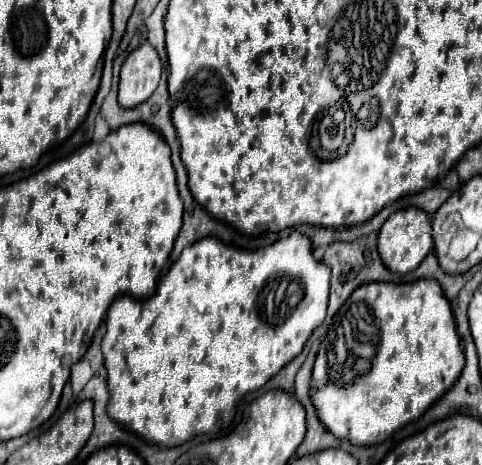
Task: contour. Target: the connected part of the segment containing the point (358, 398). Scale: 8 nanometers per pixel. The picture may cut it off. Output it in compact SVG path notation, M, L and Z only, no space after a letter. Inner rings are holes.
M435 280L363 284L339 308L319 346L311 376L311 400L319 420L335 438L349 440L355 446L373 446L385 442L401 426L419 420L455 384L463 364L465 352L457 336L453 312Z

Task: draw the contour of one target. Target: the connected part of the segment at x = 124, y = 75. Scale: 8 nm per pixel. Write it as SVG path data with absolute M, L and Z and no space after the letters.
M145 42L133 50L123 62L119 76L119 106L135 108L155 92L161 76L161 60L157 50Z

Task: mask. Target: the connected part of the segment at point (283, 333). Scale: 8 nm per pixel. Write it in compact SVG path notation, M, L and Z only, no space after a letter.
M291 232L287 238L277 240L271 246L259 248L259 250L239 250L235 246L227 246L215 236L205 236L193 244L189 244L179 260L169 268L169 272L159 280L155 292L145 298L135 296L119 296L111 308L107 310L105 326L107 332L103 336L103 356L105 356L105 368L107 368L107 388L109 388L109 404L107 412L111 420L117 424L137 432L143 436L149 444L157 444L161 448L173 448L197 434L205 434L215 428L221 414L225 414L225 420L233 420L233 412L237 410L237 404L241 398L257 388L261 388L271 376L275 376L287 362L291 362L305 346L311 332L325 320L327 310L327 298L329 298L329 276L331 268L327 268L323 262L313 258L311 252L311 240L303 236L301 232Z

